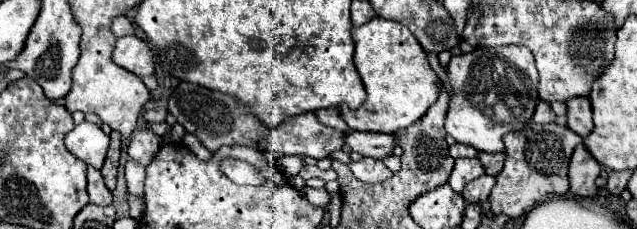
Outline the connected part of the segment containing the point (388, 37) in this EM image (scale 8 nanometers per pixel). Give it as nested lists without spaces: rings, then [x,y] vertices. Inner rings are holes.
[[[381,17],[371,19],[361,27],[351,31],[355,43],[355,67],[365,85],[367,99],[359,109],[339,107],[341,119],[353,131],[375,131],[375,133],[395,133],[397,129],[409,127],[413,121],[421,119],[427,109],[437,99],[437,73],[427,61],[427,53],[421,49],[413,33],[395,21]]]

